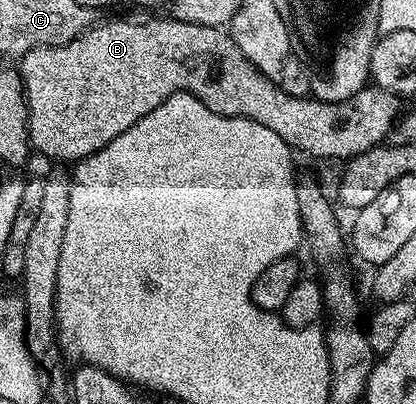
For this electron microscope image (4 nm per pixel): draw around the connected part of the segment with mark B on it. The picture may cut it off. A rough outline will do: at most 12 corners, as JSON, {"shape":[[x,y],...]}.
{"shape":[[101,22],[20,59],[30,145],[69,164],[190,94],[349,160],[399,95],[290,96],[225,29]]}

